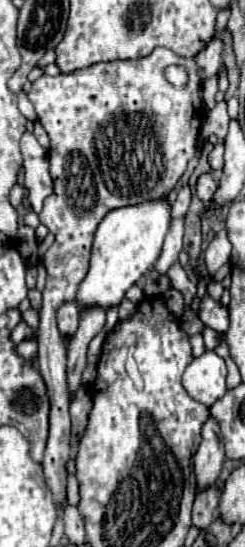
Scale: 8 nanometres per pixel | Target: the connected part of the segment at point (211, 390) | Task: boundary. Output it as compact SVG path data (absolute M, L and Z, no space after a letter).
M216 351L196 357L182 375L182 385L194 401L210 407L226 393L226 361Z

